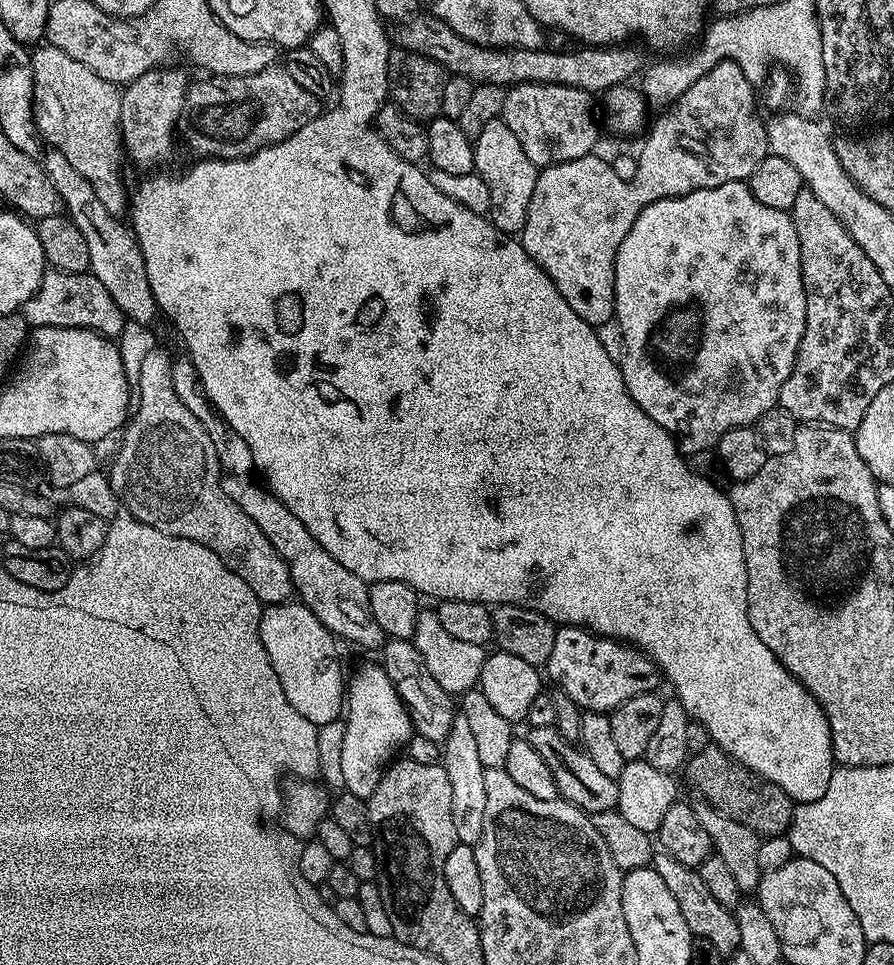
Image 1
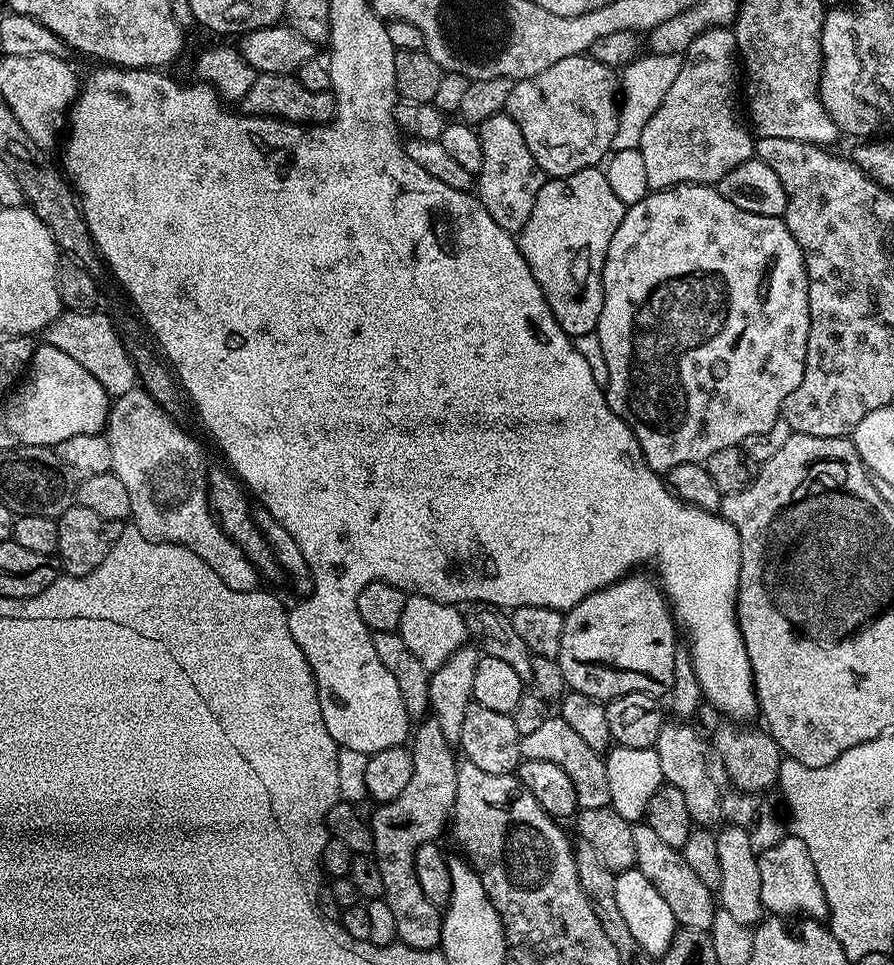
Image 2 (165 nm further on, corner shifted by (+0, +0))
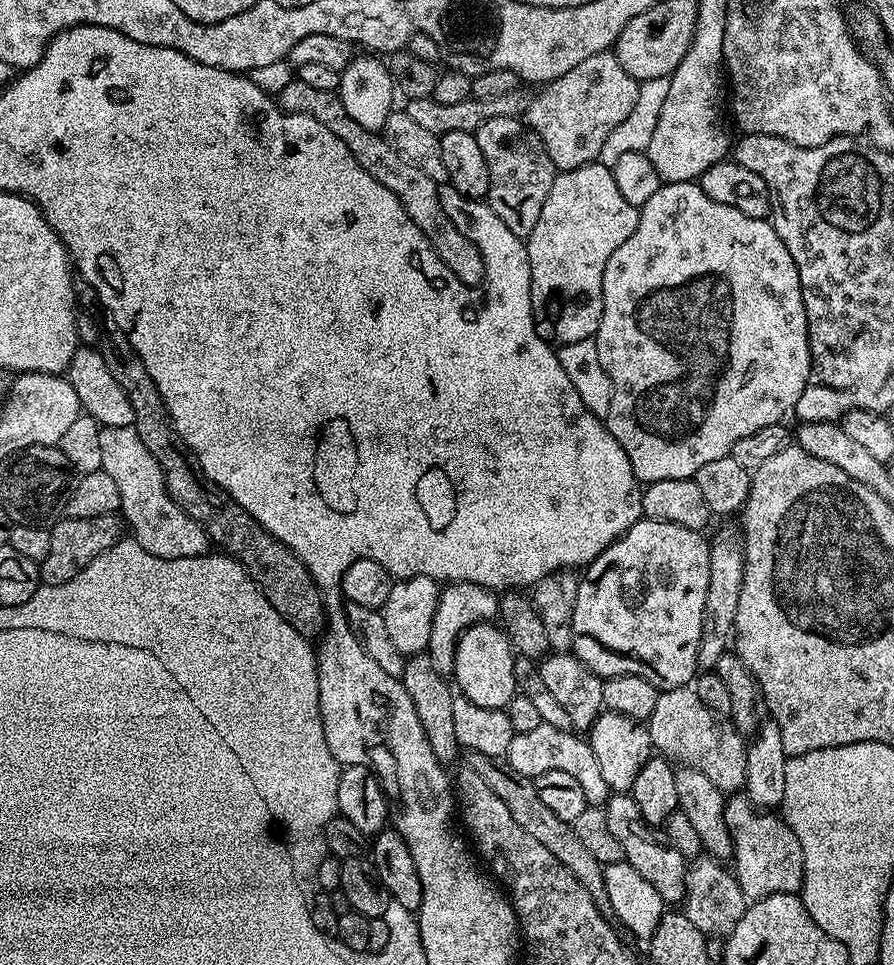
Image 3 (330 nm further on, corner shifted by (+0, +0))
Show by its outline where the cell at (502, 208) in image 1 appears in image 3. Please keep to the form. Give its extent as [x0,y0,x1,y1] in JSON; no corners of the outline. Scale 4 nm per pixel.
[474,116,558,238]

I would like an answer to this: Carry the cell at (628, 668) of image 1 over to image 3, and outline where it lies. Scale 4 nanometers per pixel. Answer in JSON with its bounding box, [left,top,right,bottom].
[572,518,710,692]

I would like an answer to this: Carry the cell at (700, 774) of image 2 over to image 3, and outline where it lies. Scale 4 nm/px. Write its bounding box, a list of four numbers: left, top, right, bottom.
[646,687,748,794]

